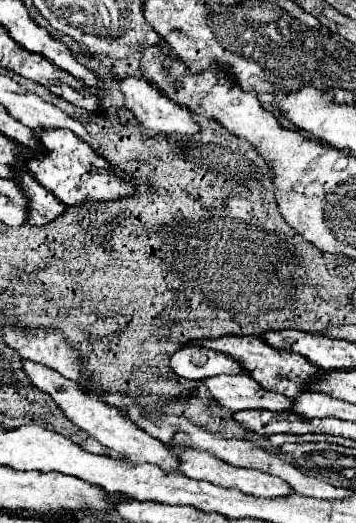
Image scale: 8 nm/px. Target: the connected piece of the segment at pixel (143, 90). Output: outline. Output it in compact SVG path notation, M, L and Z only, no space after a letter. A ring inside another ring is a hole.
M124 78L120 80L120 90L126 96L128 108L136 114L142 126L152 128L154 132L176 134L182 140L188 140L200 132L186 108L166 100L166 96L162 96L146 80Z

